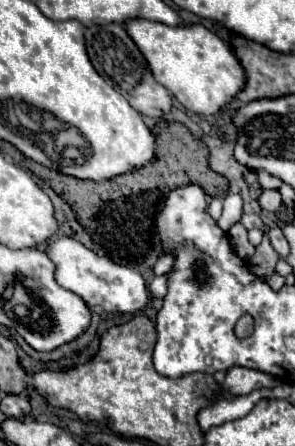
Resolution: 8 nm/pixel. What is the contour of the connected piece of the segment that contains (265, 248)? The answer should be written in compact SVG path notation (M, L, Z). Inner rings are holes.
M265 234L265 236L263 236L263 242L257 246L253 258L249 260L249 266L251 266L251 270L253 270L259 278L267 280L267 278L275 272L277 260L279 260L279 254L273 250L273 246L271 246L271 242L269 242L269 236Z

